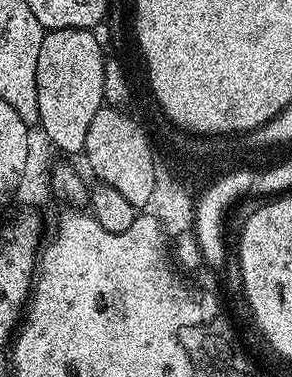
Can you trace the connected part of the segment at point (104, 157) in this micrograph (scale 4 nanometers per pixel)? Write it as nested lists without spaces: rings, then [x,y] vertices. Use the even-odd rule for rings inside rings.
[[[101,107],[86,131],[86,143],[82,154],[88,160],[95,180],[102,185],[114,187],[131,205],[144,207],[153,194],[154,172],[152,152],[154,145],[148,142],[144,129],[120,107]]]

